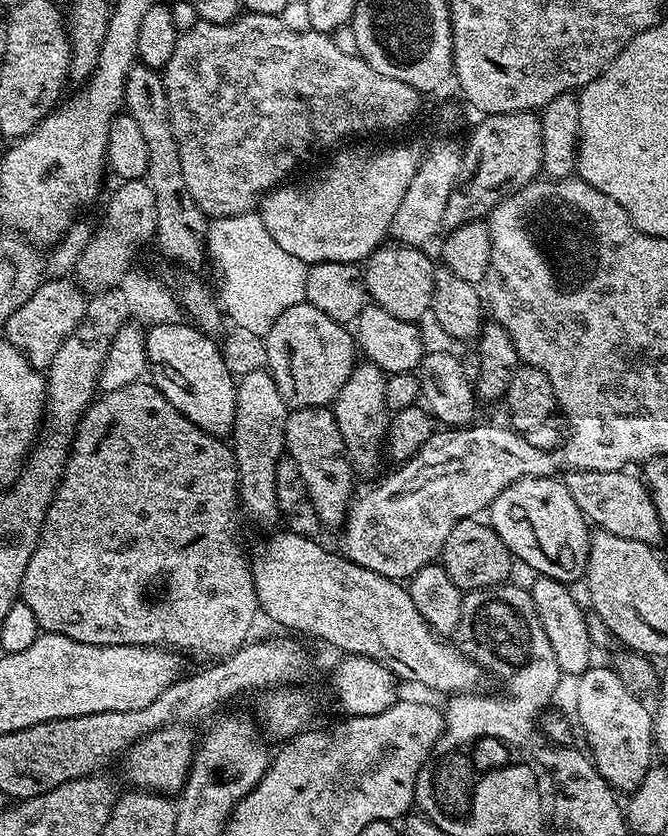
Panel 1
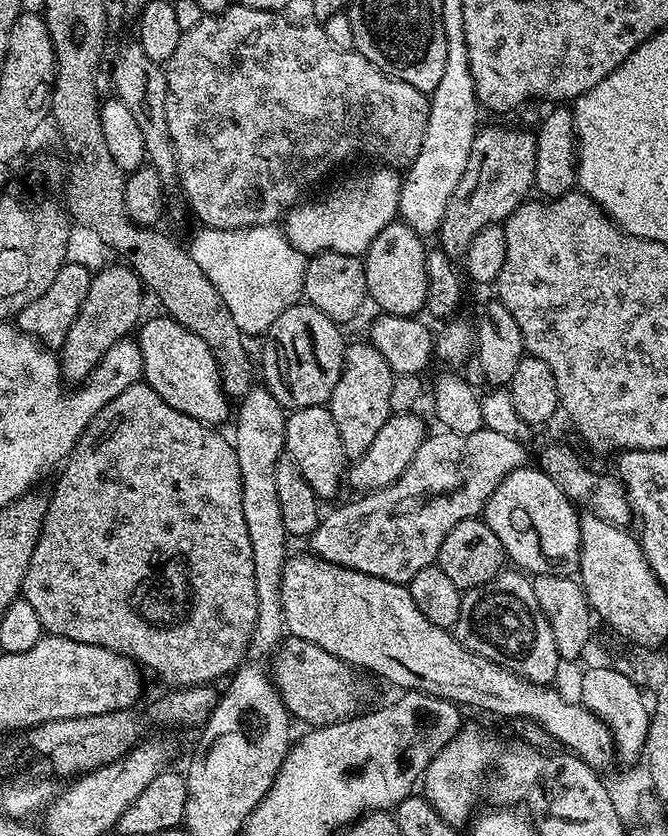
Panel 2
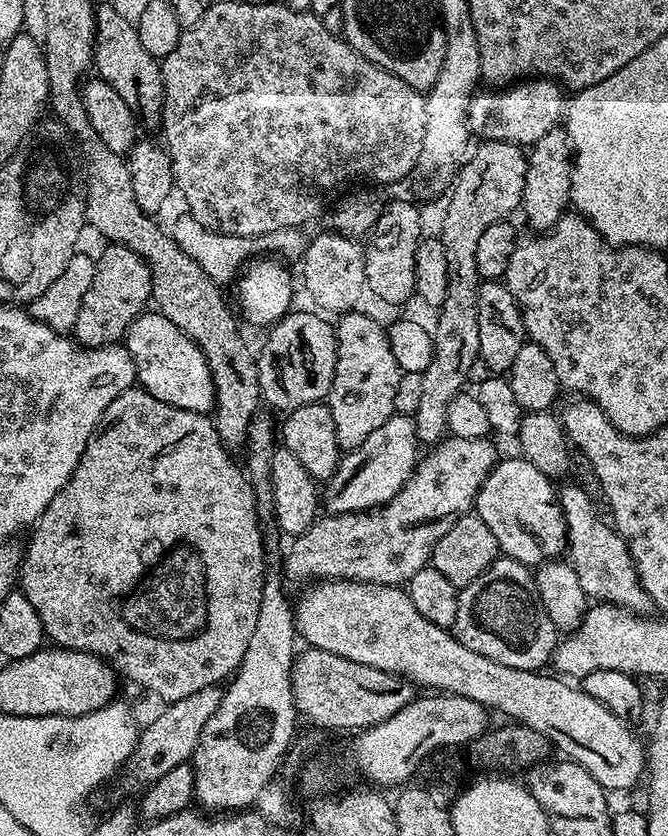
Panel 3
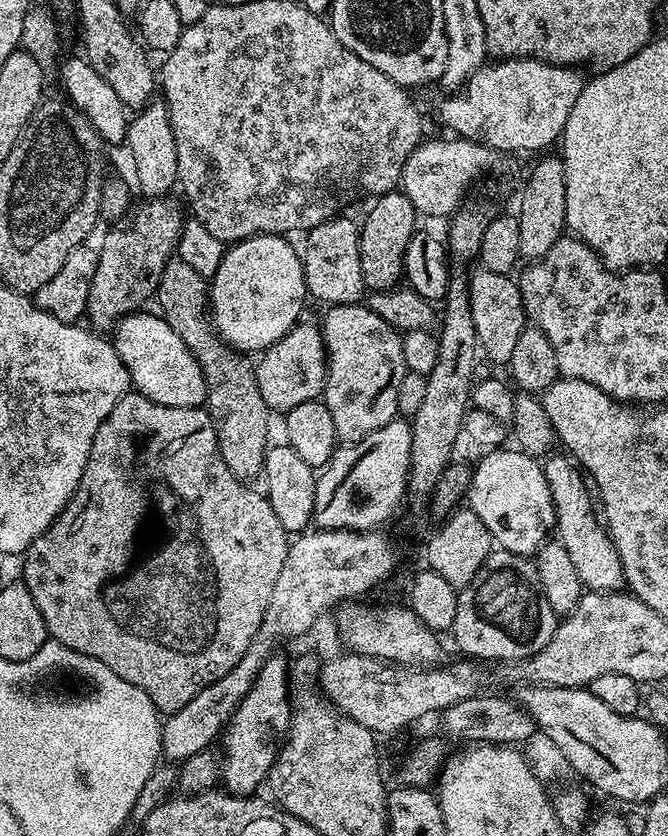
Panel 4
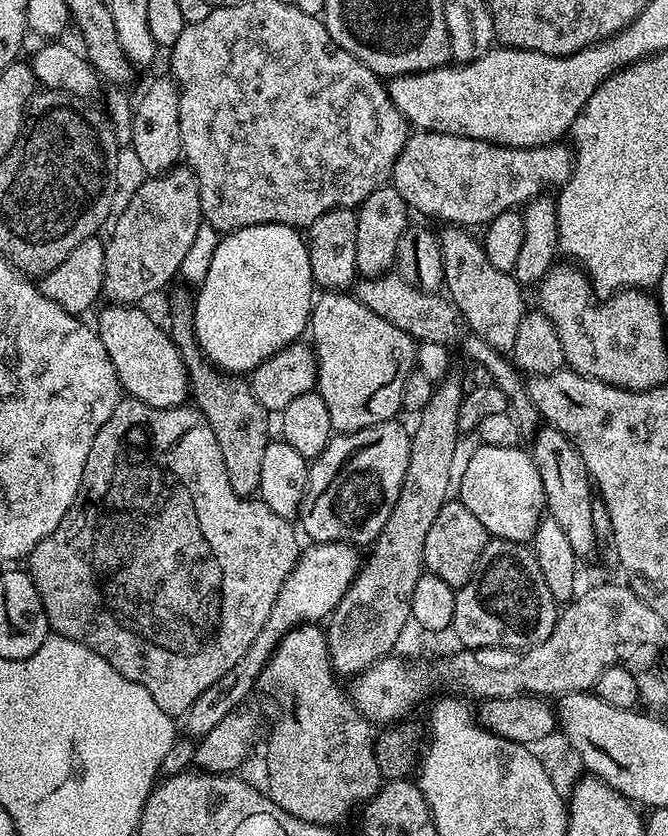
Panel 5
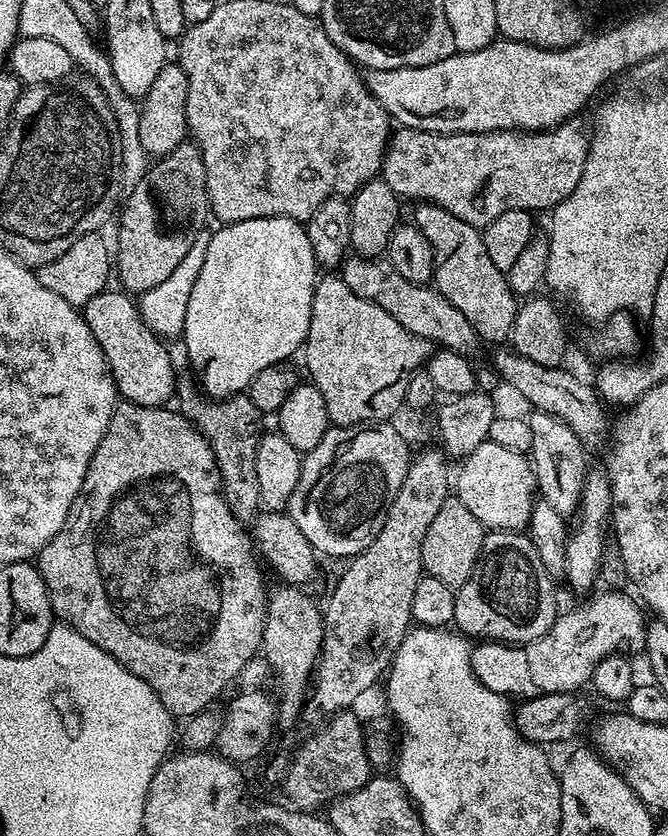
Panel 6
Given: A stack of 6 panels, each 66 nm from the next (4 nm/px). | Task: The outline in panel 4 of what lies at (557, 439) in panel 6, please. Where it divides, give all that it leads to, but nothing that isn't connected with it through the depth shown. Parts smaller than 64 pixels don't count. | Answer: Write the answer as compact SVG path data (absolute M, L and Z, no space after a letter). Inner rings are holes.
M549 455L543 461L542 467L546 486L550 486L552 505L556 511L555 535L560 544L566 546L566 550L570 550L574 570L578 570L578 578L584 583L585 589L593 592L615 592L623 589L626 584L624 566L612 537L608 535L607 527L598 515L598 508L594 503L594 496L590 491L590 484L585 473L571 456L554 455ZM588 488L590 493L588 493Z

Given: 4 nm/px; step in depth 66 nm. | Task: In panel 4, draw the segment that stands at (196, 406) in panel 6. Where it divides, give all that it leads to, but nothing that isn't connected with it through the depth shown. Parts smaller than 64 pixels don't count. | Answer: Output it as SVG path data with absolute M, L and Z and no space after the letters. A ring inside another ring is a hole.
M173 258L169 260L166 270L160 279L160 285L156 288L154 297L155 303L160 303L158 307L159 315L164 317L165 322L186 342L190 354L198 362L198 366L204 375L204 381L208 387L208 398L206 401L206 411L208 417L214 422L214 430L218 438L218 450L222 454L222 462L230 466L230 474L234 478L245 482L252 482L252 479L259 477L264 470L264 455L268 453L270 439L268 440L268 416L270 409L262 398L262 390L258 390L256 381L256 364L253 363L245 353L236 351L235 348L223 340L212 327L210 315L210 284L194 266L190 266L185 260Z

